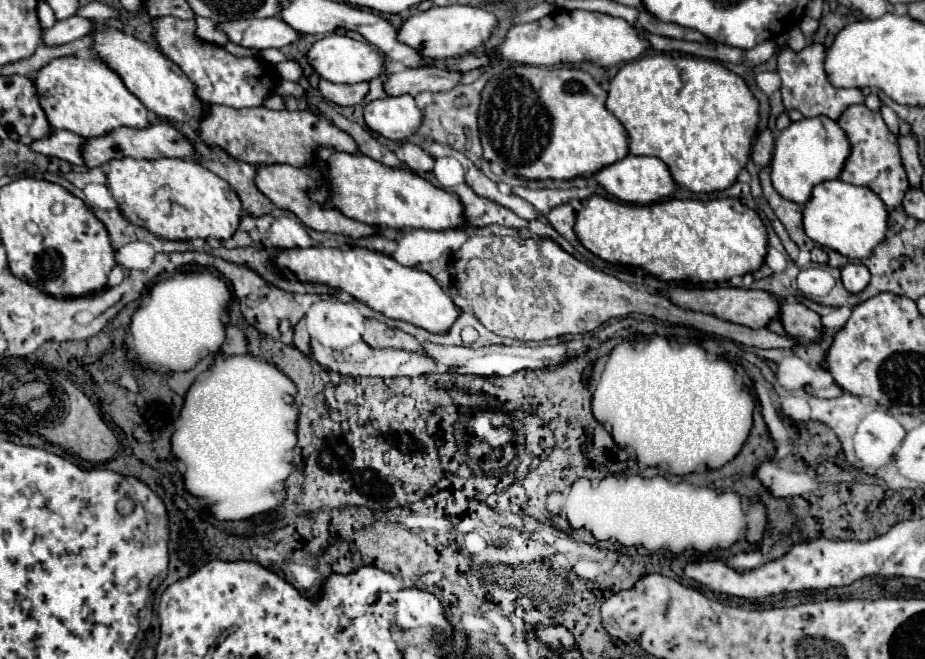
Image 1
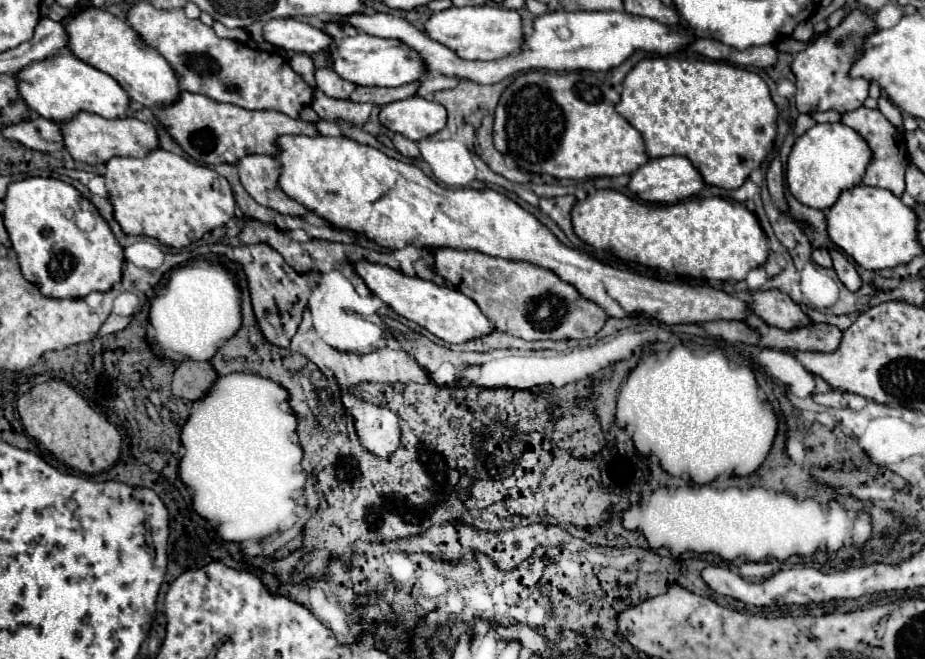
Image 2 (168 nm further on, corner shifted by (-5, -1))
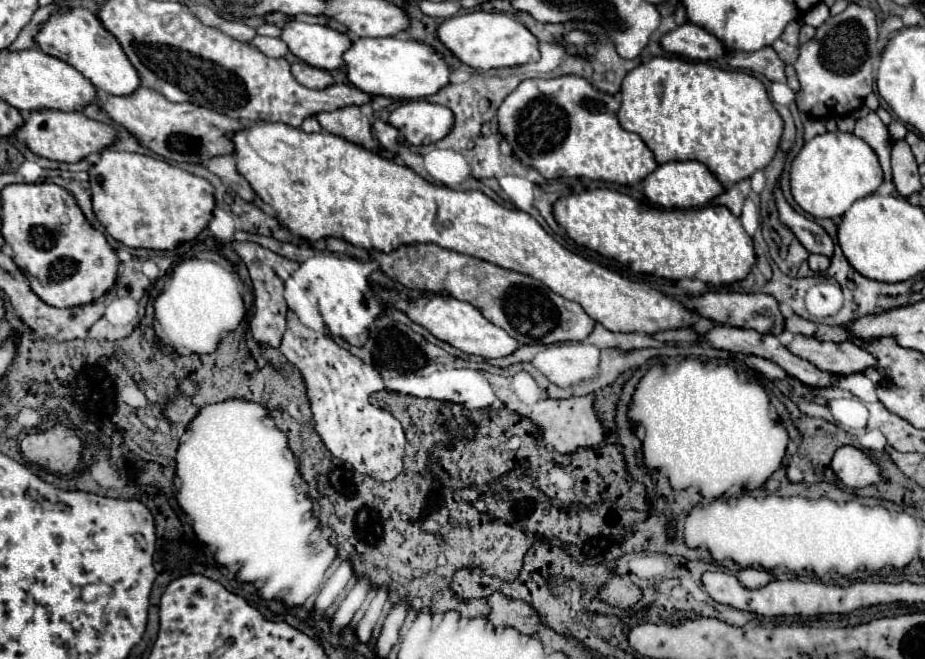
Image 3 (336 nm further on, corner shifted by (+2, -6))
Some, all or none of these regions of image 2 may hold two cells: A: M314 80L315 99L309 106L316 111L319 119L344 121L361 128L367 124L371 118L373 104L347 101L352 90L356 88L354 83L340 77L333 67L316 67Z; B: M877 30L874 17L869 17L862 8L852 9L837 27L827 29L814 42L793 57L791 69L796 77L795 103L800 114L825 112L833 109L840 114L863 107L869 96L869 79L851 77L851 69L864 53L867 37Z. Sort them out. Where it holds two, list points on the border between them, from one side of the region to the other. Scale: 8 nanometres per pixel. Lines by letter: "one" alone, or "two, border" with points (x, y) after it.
A: two, border (315, 88), (317, 87), (327, 96), (346, 100)
B: one

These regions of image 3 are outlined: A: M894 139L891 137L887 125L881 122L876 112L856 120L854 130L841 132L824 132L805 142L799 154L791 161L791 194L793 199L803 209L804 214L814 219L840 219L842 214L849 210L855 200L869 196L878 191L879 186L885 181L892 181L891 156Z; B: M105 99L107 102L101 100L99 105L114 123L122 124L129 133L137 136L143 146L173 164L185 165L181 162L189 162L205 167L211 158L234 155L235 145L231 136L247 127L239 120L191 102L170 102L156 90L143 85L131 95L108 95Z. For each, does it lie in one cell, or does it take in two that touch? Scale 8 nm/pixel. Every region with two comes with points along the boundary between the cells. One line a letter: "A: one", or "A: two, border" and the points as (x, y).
A: two, border (851, 133), (860, 137), (872, 150), (880, 165), (883, 181)
B: one

